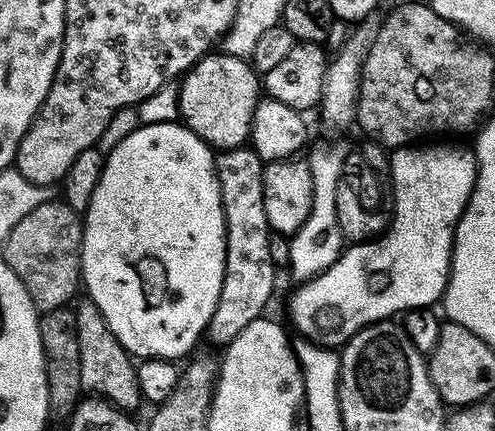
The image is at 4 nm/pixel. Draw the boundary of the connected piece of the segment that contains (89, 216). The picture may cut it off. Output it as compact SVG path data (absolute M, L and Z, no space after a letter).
M173 121L155 125L140 124L126 139L121 139L114 150L106 153L106 166L100 175L100 183L96 183L96 195L92 195L92 203L84 214L81 284L90 292L87 293L89 300L100 307L100 315L104 315L108 327L112 327L112 335L116 335L116 339L120 339L122 346L135 358L159 357L165 361L178 361L185 353L192 352L194 344L201 337L203 340L204 334L209 330L226 274L226 216L220 199L214 158L211 146L185 124Z

